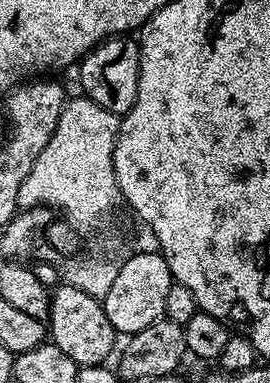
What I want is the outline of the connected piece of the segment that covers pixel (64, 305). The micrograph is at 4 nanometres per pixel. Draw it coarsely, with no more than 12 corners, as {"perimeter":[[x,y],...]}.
{"perimeter":[[69,281],[50,292],[49,339],[79,367],[117,351],[102,302]]}

